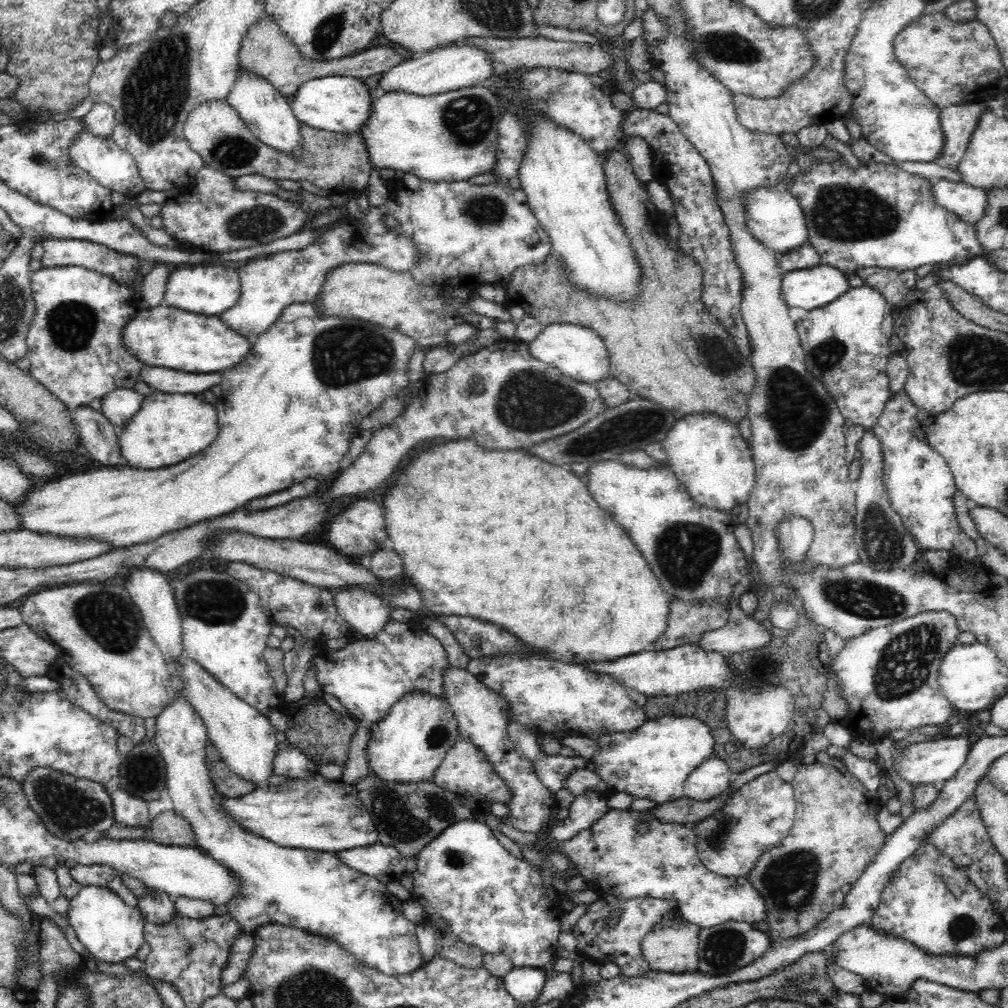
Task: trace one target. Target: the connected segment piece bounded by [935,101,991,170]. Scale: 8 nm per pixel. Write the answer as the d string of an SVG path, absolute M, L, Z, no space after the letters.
M980 101L956 104L941 110L943 147L940 156L935 160L936 163L956 170L965 155L979 116L986 110L991 111L986 103Z

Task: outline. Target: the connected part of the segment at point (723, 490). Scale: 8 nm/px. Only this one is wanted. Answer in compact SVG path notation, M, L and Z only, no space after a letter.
M699 412L692 416L684 416L675 422L663 438L662 443L668 456L665 465L674 472L696 504L708 510L729 512L732 508L745 504L744 502L748 500L756 483L756 470L751 446L740 435L738 425L718 417L714 413Z

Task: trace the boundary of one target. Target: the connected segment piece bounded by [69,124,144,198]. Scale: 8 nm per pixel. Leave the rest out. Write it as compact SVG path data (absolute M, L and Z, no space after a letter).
M84 124L82 132L71 140L69 146L69 157L73 164L83 168L98 184L105 186L108 190L122 192L122 194L137 198L138 193L144 190L144 184L139 176L139 168L134 157L130 156L123 148L111 139L90 133Z

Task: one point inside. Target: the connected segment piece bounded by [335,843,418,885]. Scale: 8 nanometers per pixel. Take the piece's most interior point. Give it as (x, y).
(383, 862)

